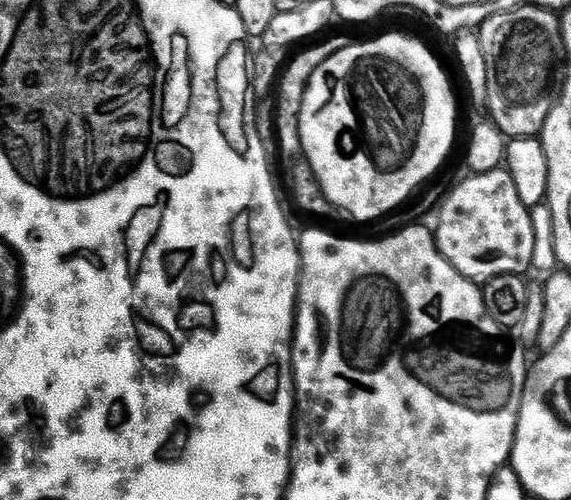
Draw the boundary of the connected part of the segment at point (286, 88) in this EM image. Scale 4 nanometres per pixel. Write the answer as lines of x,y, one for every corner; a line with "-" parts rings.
333,36
330,40
325,39
318,39
316,42
302,47
298,51
302,52
293,61
290,62
289,60
284,65
283,71
275,84
275,97
277,96
277,108
275,107
277,151
279,153
279,161
281,160
281,172
285,175
285,184
289,187
290,198
303,211
310,212
313,216
334,215
335,209
333,203
327,198
327,194
323,194
323,190
319,186
319,178
315,178
315,170
311,170
311,162
303,150
303,138
301,137
303,98
307,94
307,86
311,82
315,70
319,70
319,66
323,66
323,62
327,62
327,58
331,58
339,50
343,50
351,43
350,37
345,36

